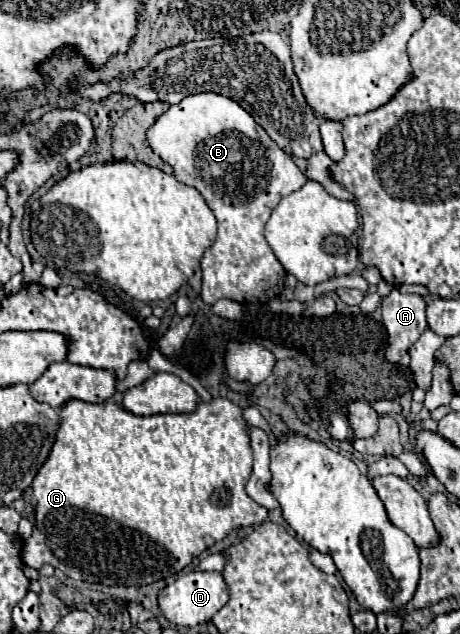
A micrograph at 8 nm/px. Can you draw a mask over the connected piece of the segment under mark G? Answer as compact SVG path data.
M212 397L210 401L198 401L196 411L192 413L176 413L176 415L152 415L138 417L124 411L116 403L86 403L86 401L68 401L60 407L60 429L56 435L56 443L50 451L48 461L40 467L36 479L32 481L32 507L34 507L34 533L24 541L22 561L28 567L40 569L44 563L60 569L66 577L74 581L94 581L106 585L148 585L160 579L168 579L188 567L194 557L204 553L214 543L222 541L230 531L238 527L258 525L268 517L268 509L260 507L246 493L246 479L250 479L252 471L252 447L250 447L250 425L244 421L244 409L232 403L226 397Z

